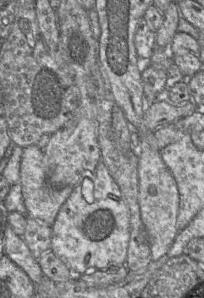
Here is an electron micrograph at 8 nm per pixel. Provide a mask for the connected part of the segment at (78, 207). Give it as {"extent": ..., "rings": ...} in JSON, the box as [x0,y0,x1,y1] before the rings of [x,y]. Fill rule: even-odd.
{"extent":[51,161,130,275],"rings":[[[102,161],[90,175],[73,187],[72,193],[61,206],[51,228],[51,251],[70,267],[74,275],[125,264],[130,239],[129,211],[118,184]]]}

